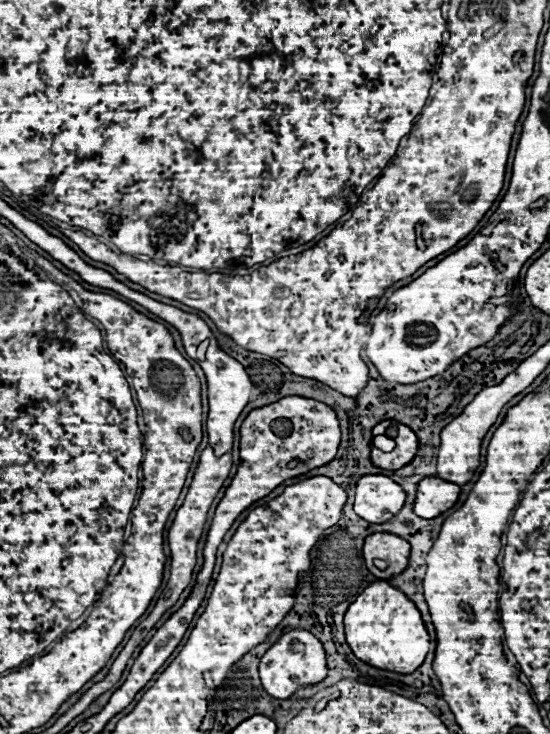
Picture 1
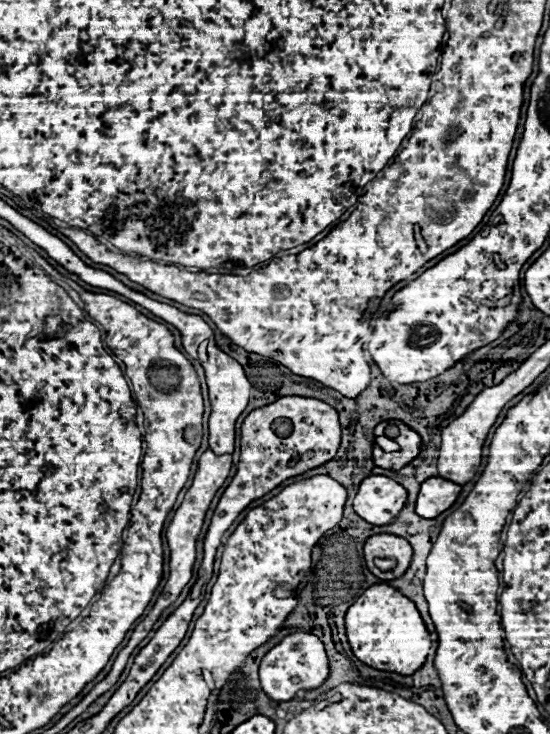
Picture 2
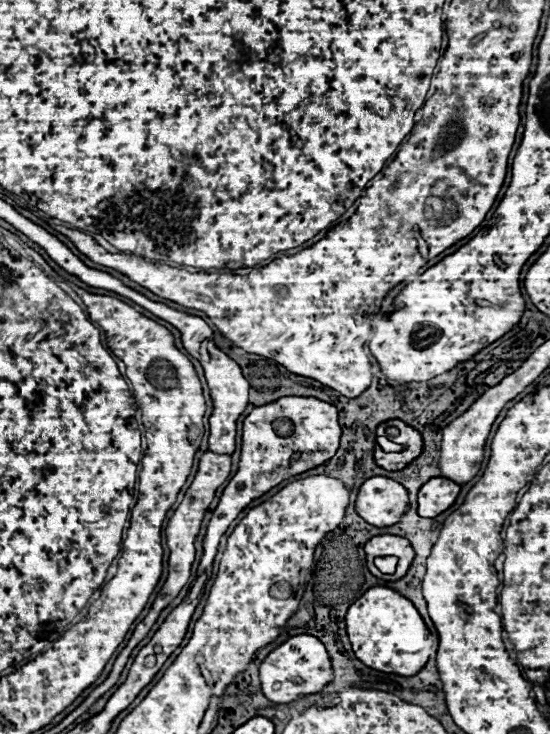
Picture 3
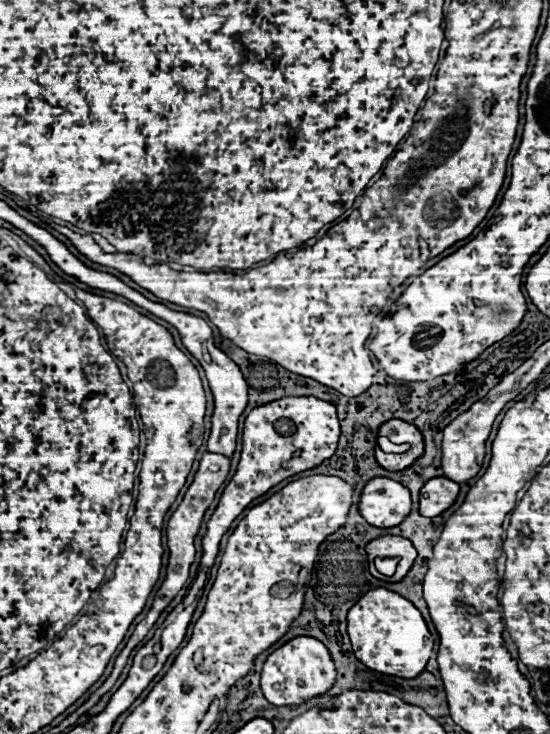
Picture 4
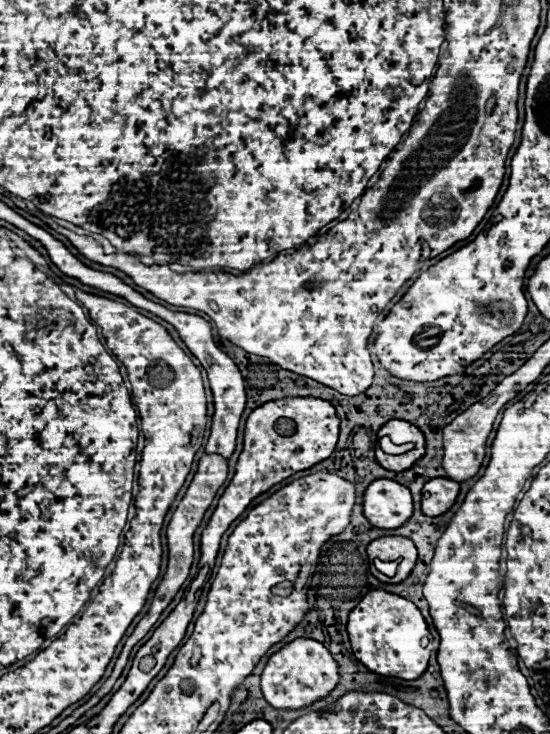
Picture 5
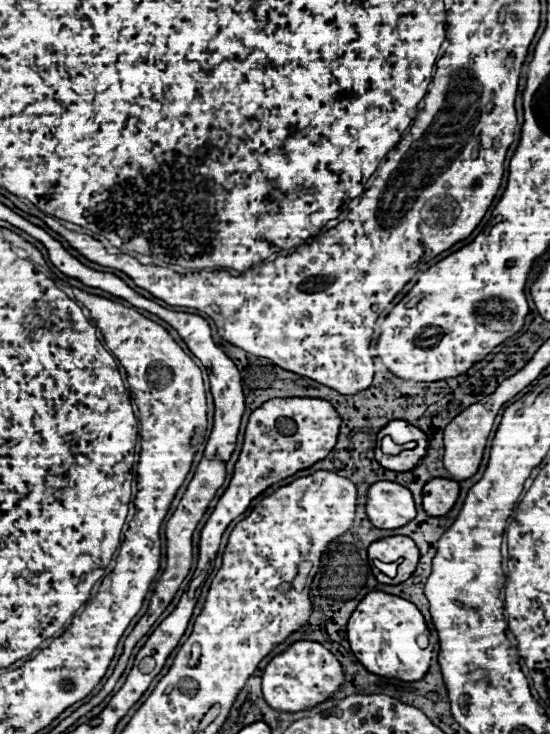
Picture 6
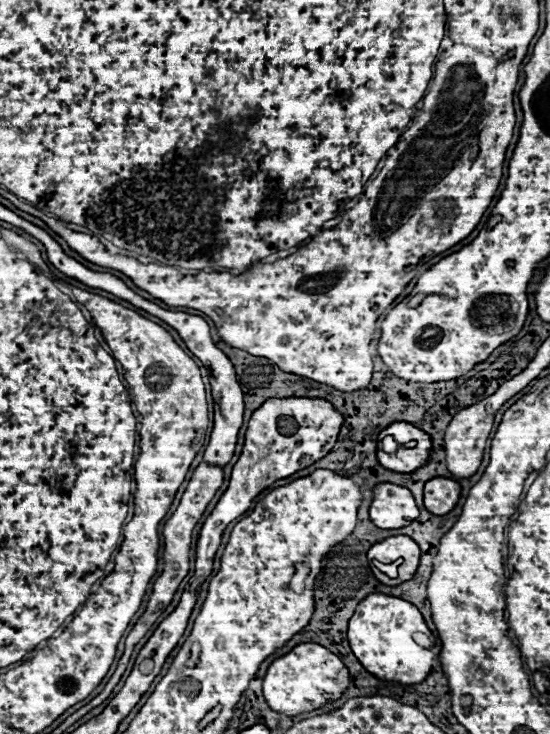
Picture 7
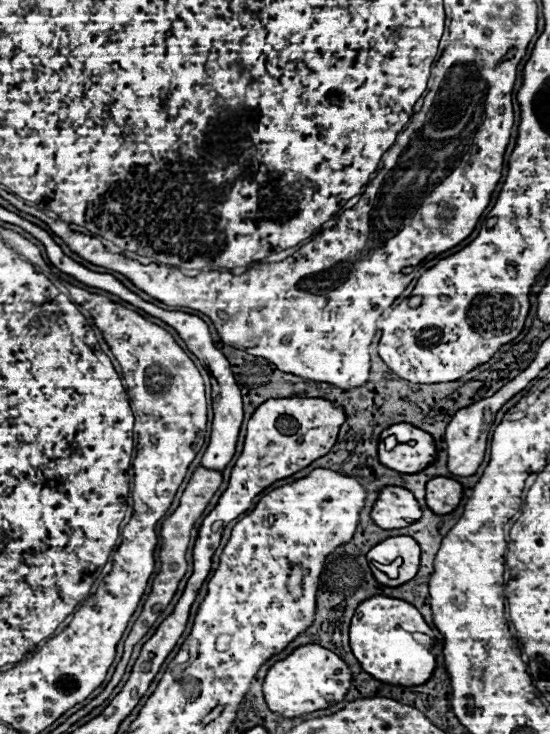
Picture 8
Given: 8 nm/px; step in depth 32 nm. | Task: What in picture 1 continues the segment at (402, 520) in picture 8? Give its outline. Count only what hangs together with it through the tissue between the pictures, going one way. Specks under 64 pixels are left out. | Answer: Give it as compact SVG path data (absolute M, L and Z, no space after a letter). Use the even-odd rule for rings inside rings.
M382 474L362 476L356 484L354 510L370 524L384 524L404 506L406 492L400 484Z

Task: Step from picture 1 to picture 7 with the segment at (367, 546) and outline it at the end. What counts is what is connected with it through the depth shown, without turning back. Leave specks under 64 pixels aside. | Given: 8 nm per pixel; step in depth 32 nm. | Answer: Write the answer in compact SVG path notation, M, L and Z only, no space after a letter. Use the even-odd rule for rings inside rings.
M390 536L390 538L374 544L368 550L368 560L378 560L378 562L388 564L388 562L394 562L396 558L404 558L404 564L398 568L398 578L388 578L386 574L378 572L376 574L378 582L382 582L386 586L398 586L398 584L410 580L416 574L420 550L418 550L418 544L406 536Z

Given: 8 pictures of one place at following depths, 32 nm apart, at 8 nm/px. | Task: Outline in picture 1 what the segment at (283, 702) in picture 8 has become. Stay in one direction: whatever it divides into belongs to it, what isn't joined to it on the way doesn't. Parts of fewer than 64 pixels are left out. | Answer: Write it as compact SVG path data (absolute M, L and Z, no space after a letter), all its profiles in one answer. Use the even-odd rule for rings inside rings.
M292 630L286 632L264 656L260 662L260 680L264 690L278 700L288 700L300 686L316 686L322 678L326 678L326 654L322 642L306 632L306 630Z

